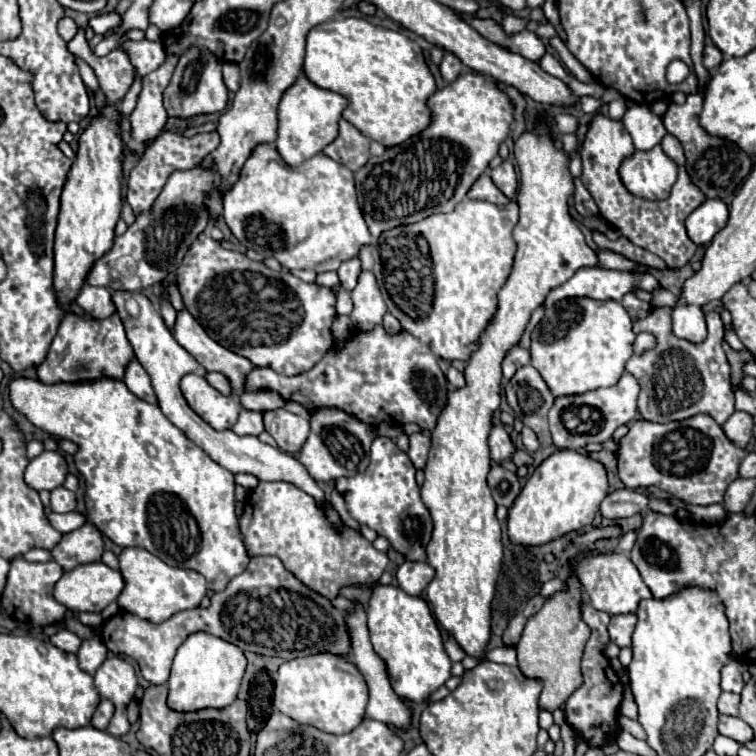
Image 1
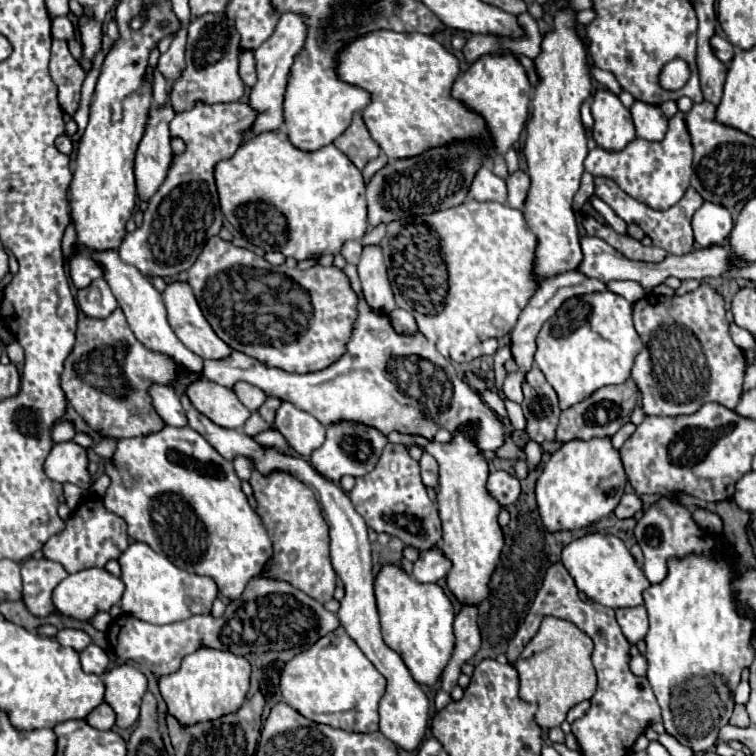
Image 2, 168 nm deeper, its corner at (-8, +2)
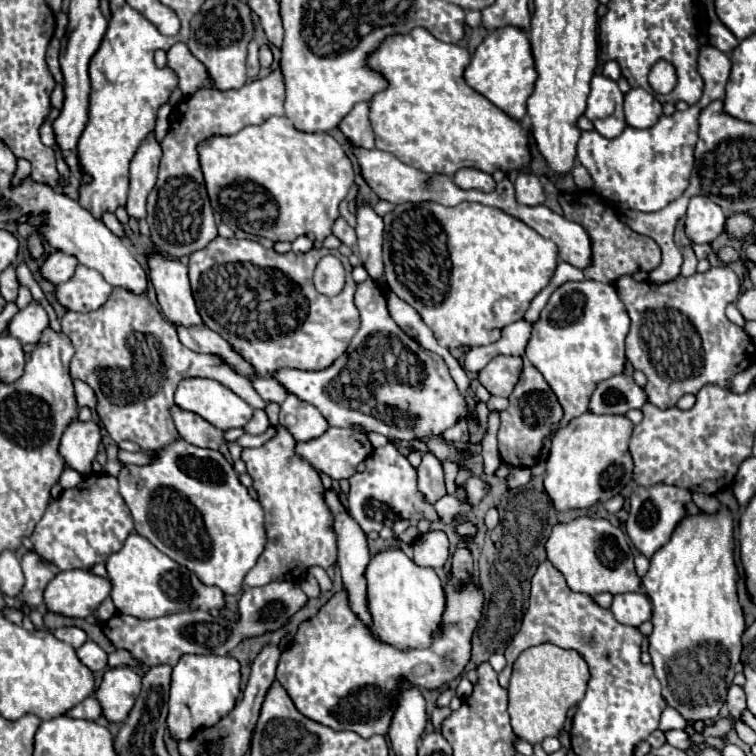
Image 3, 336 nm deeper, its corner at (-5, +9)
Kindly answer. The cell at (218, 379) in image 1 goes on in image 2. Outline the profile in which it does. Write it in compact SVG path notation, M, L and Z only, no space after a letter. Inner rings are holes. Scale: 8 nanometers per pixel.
M236 383L234 393L250 411L258 411L262 407L262 403L268 399L268 395L262 389L258 389L250 383Z

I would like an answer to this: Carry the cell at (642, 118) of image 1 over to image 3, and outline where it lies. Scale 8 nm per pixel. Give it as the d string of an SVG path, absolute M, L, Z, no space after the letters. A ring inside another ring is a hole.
M633 88L625 94L625 122L633 128L647 130L661 118L661 102L655 100L647 90Z

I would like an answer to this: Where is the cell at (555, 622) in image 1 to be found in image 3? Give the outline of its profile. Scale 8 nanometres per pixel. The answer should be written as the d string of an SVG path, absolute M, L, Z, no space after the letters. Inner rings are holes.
M539 644L523 650L513 664L509 684L509 716L515 734L531 744L547 736L557 736L567 718L567 710L585 696L589 678L587 662L575 650L565 650L555 644Z

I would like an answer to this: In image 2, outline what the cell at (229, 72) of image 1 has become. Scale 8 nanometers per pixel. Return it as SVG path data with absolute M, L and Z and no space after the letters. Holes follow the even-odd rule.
M242 51L240 53L240 77L250 87L256 83L256 59L254 59L254 51Z

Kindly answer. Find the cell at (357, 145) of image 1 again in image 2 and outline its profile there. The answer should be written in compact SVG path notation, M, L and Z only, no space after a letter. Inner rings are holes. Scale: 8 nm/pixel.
M354 113L352 125L334 141L334 145L358 167L364 169L364 165L372 159L378 157L380 147L378 143L370 137L370 131L366 123L362 121L360 113Z

